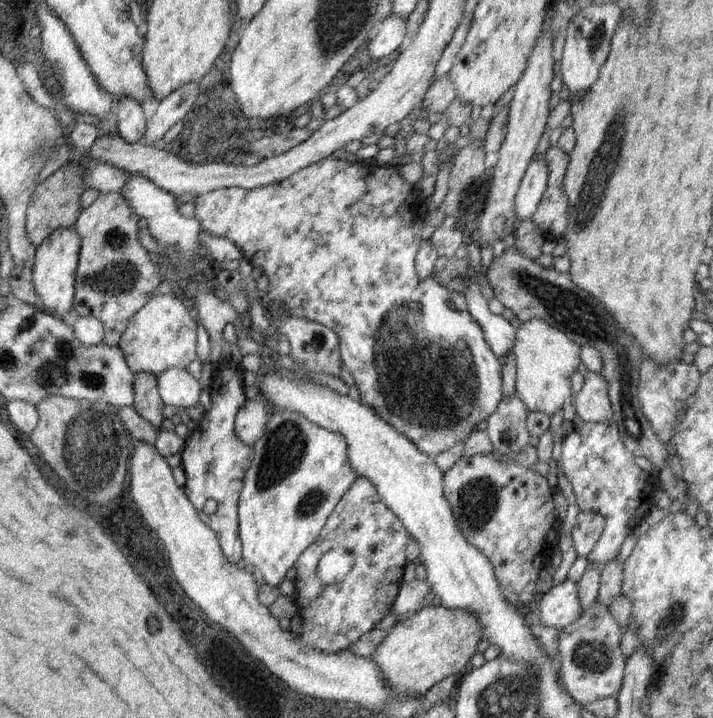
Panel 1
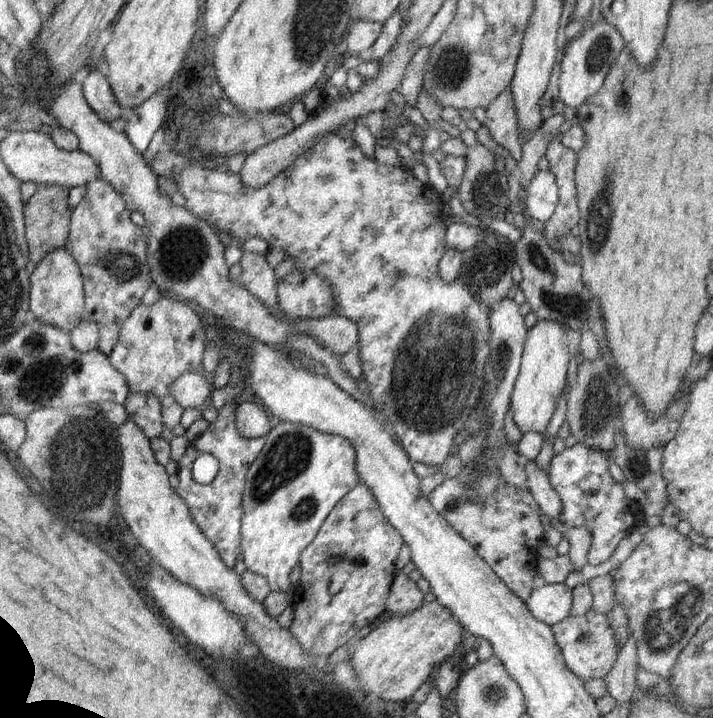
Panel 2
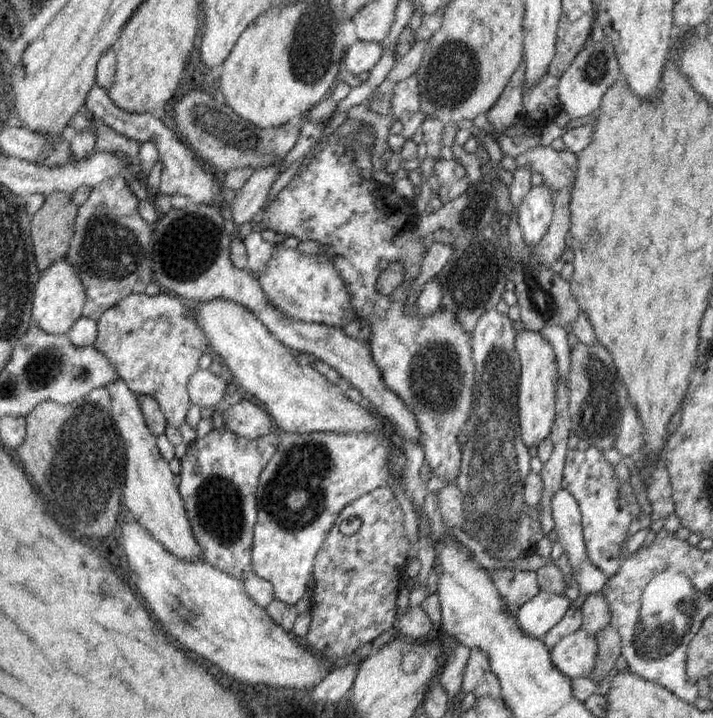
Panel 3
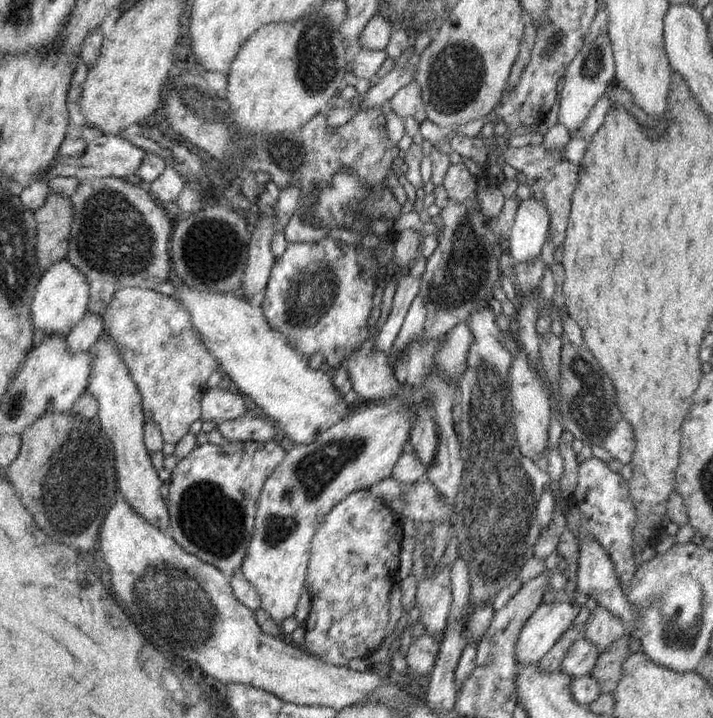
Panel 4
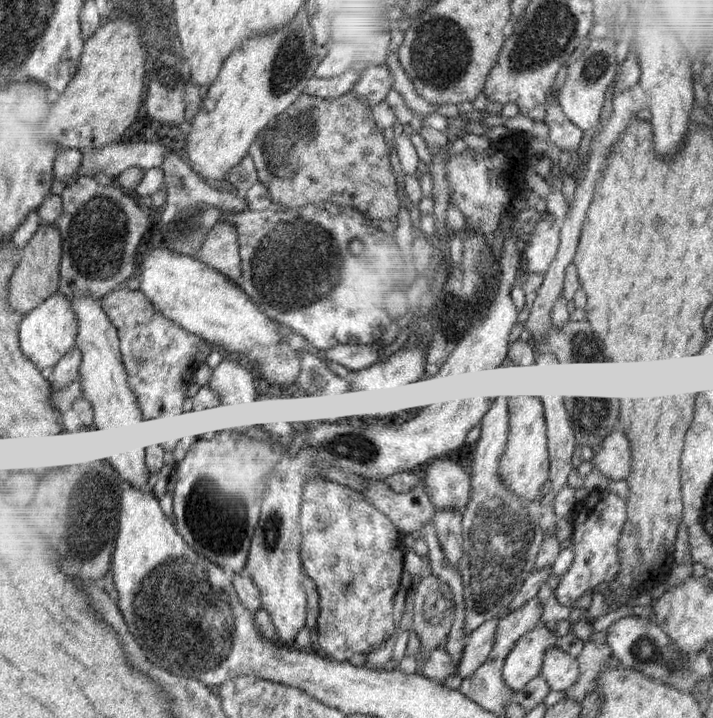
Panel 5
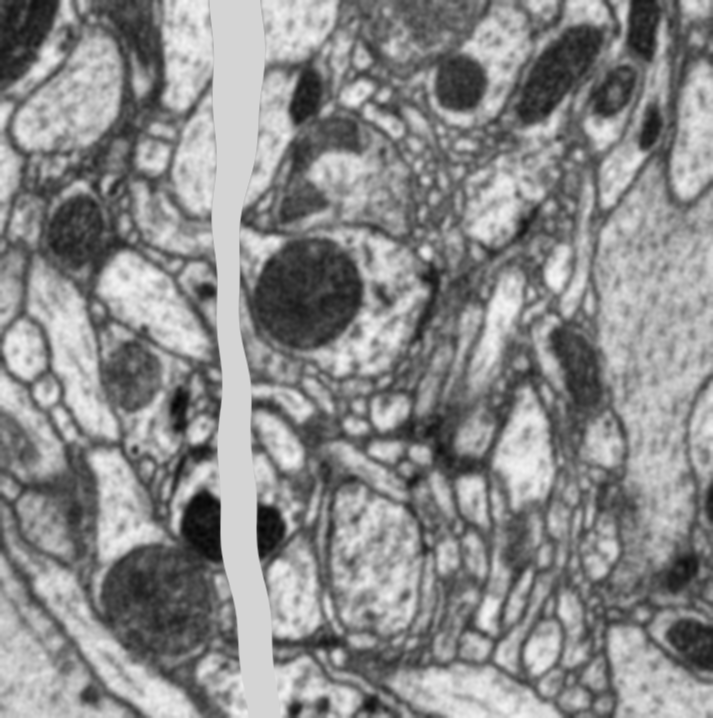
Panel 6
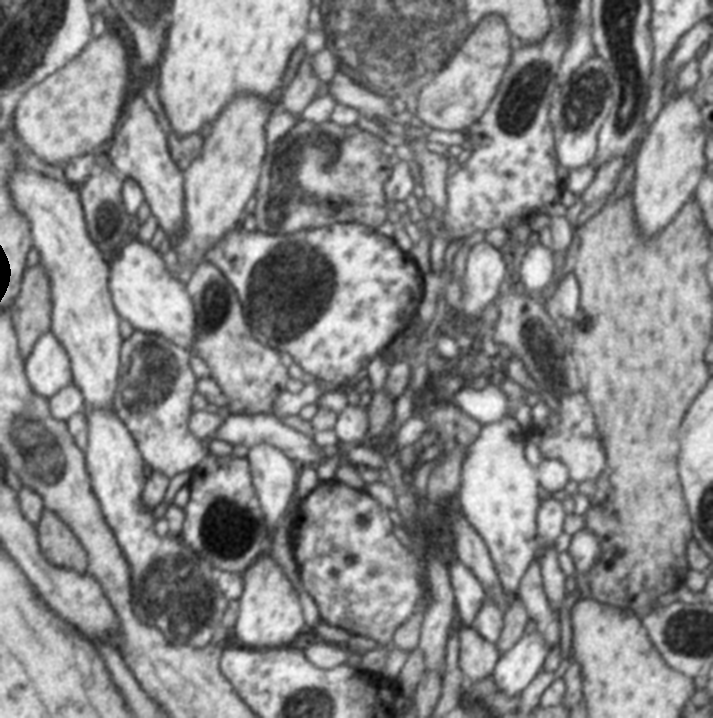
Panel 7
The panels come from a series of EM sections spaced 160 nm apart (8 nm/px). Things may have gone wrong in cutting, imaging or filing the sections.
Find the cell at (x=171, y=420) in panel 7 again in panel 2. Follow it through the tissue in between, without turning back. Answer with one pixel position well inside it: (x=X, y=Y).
(x=159, y=343)

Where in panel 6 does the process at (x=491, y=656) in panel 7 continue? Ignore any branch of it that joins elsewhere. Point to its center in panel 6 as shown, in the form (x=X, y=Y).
(x=475, y=647)

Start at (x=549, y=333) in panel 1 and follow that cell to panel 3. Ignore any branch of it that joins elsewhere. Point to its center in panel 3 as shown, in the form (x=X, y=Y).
(x=539, y=370)

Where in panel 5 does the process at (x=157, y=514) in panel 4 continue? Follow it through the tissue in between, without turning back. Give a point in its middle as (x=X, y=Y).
(x=115, y=412)

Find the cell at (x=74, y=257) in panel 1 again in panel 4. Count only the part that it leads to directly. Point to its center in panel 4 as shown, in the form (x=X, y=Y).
(x=59, y=303)

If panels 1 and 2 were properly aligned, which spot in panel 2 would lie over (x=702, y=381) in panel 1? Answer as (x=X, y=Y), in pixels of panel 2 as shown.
(x=699, y=393)

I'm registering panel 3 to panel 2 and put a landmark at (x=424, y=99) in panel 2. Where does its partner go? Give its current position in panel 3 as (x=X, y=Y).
(x=422, y=106)

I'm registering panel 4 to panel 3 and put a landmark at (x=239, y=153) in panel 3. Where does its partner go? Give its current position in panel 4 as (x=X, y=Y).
(x=254, y=154)

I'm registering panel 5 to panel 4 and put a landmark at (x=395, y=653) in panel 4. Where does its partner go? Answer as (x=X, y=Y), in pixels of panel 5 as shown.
(x=399, y=656)

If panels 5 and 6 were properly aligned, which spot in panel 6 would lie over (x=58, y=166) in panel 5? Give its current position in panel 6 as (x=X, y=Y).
(x=41, y=162)

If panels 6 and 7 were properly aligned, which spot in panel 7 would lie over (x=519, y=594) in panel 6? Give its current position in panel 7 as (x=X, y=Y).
(x=506, y=592)

